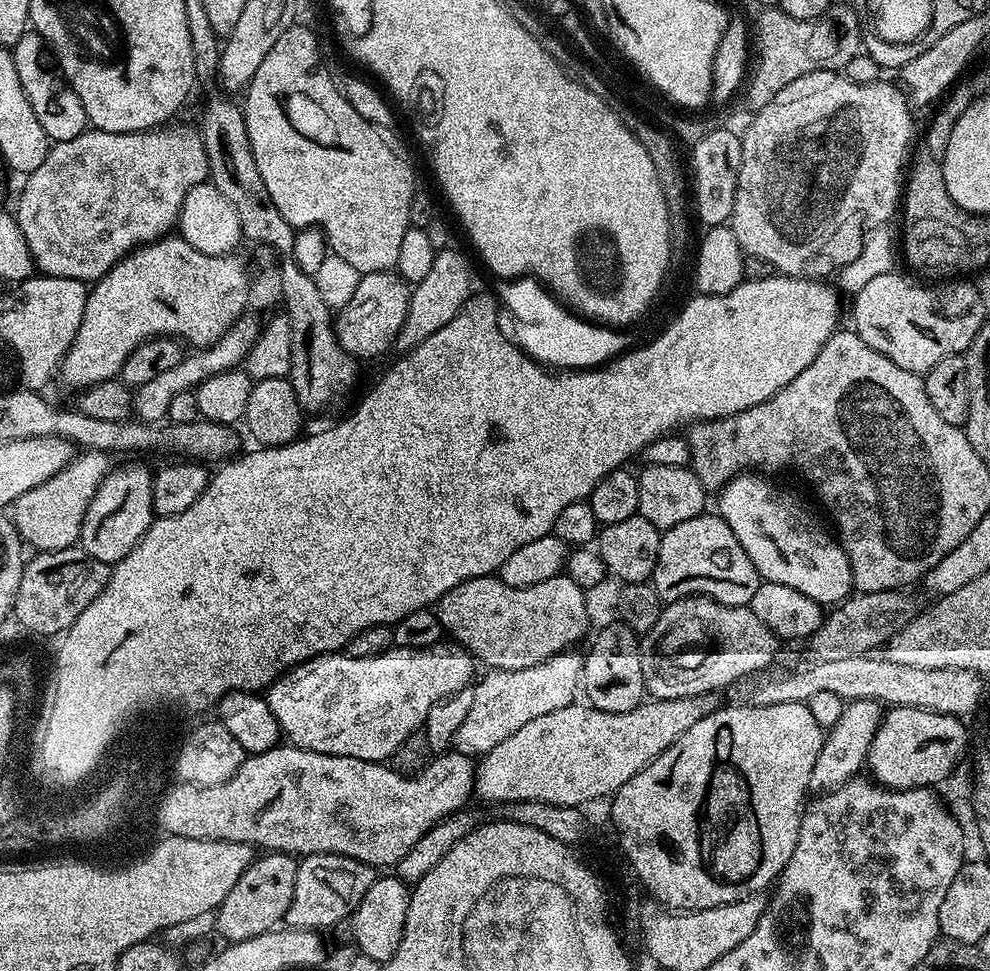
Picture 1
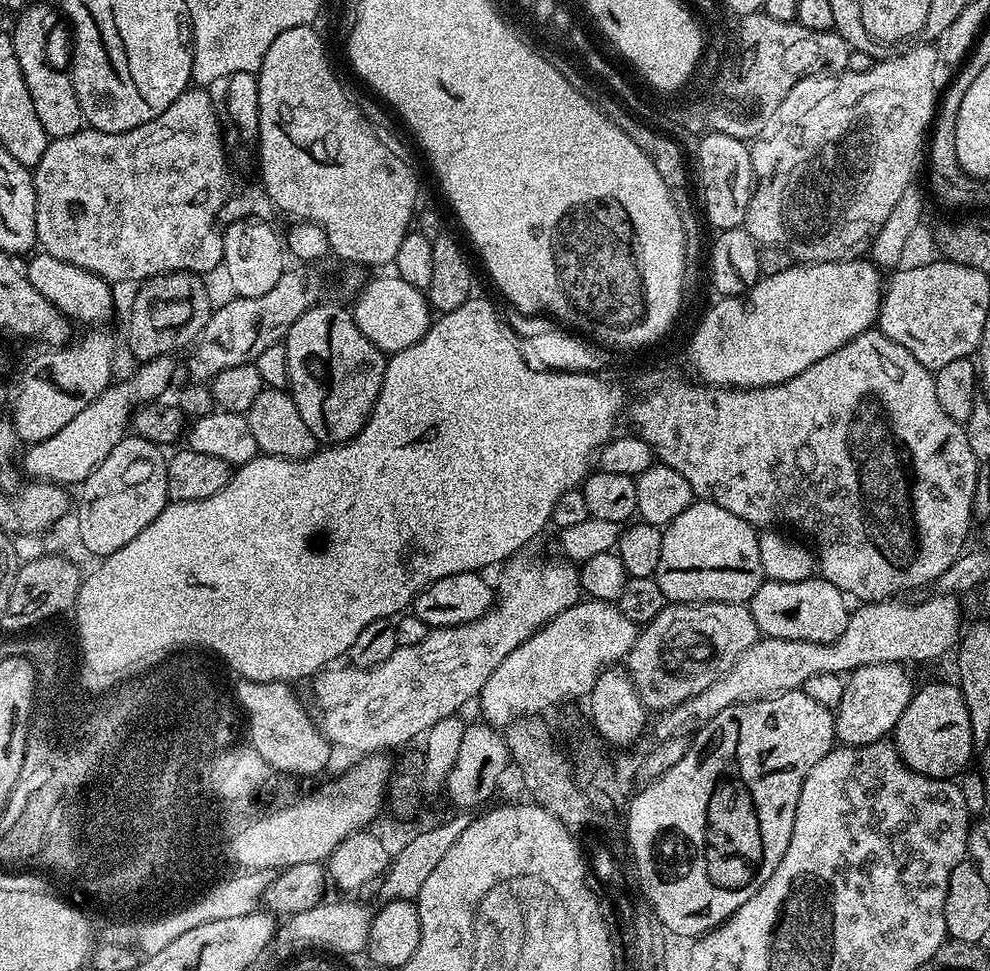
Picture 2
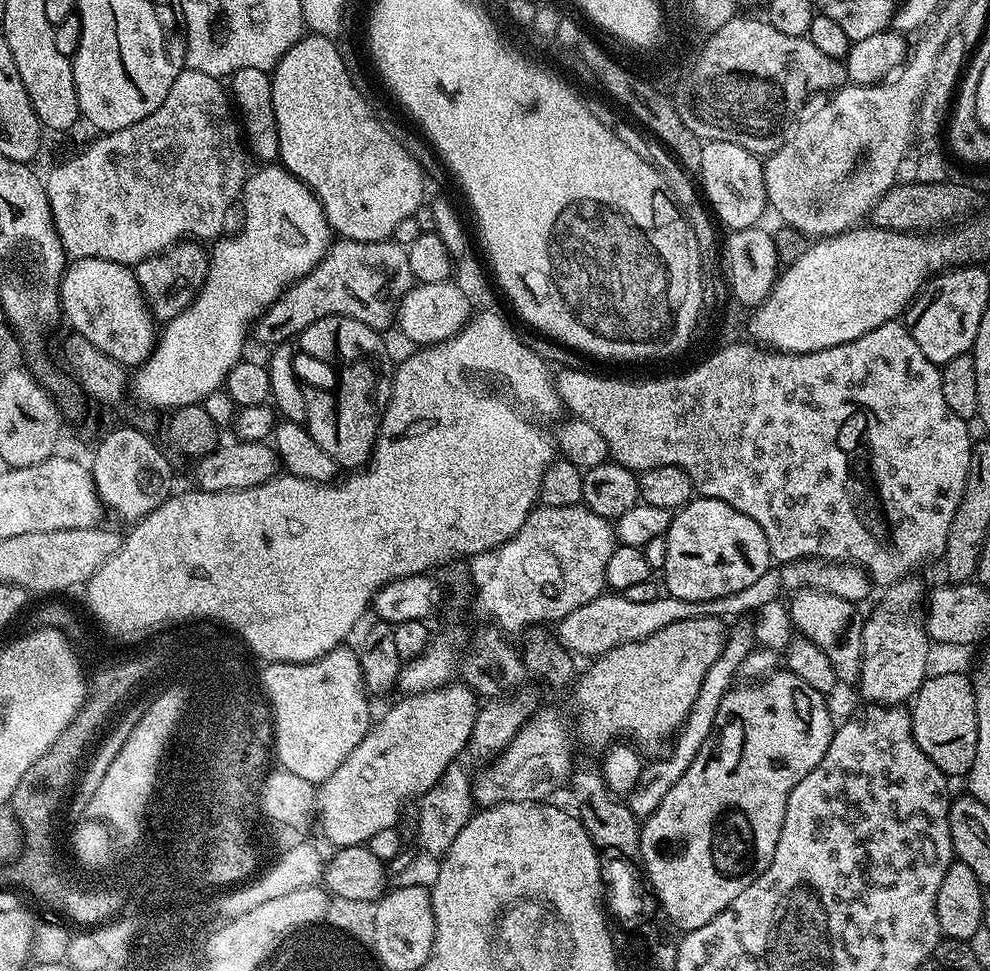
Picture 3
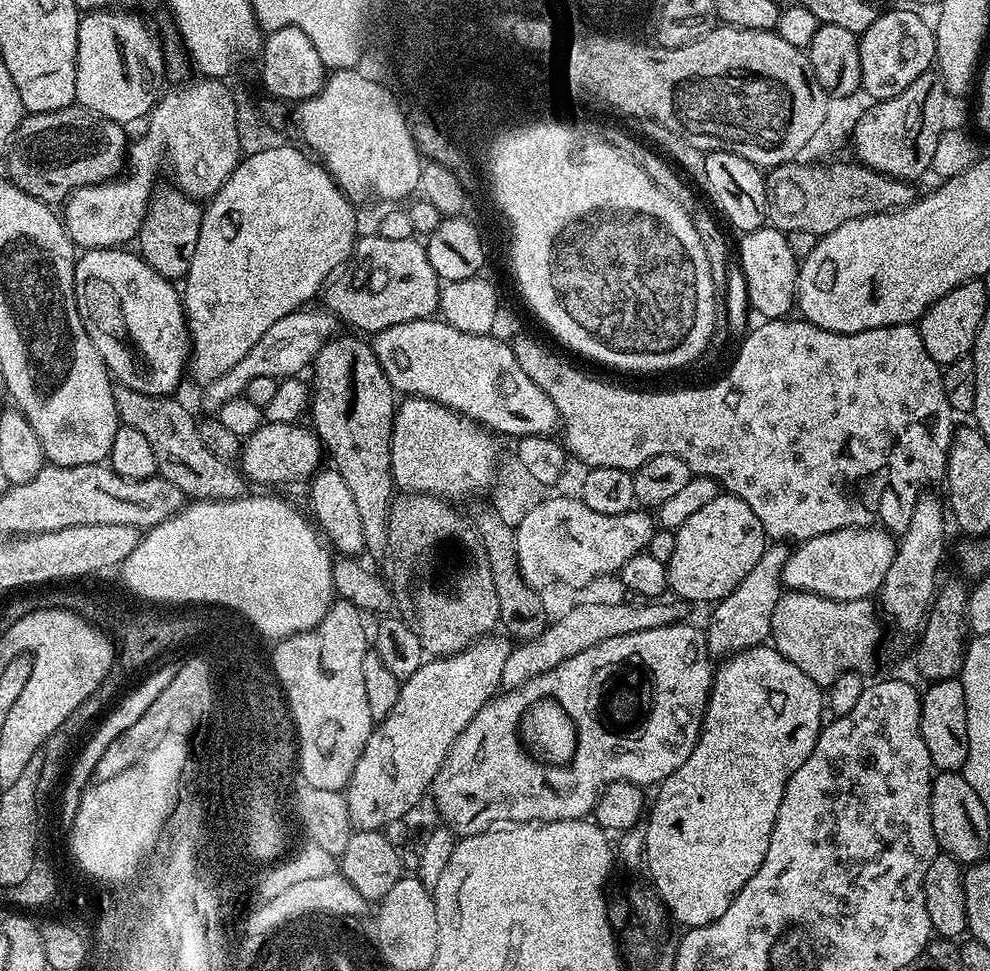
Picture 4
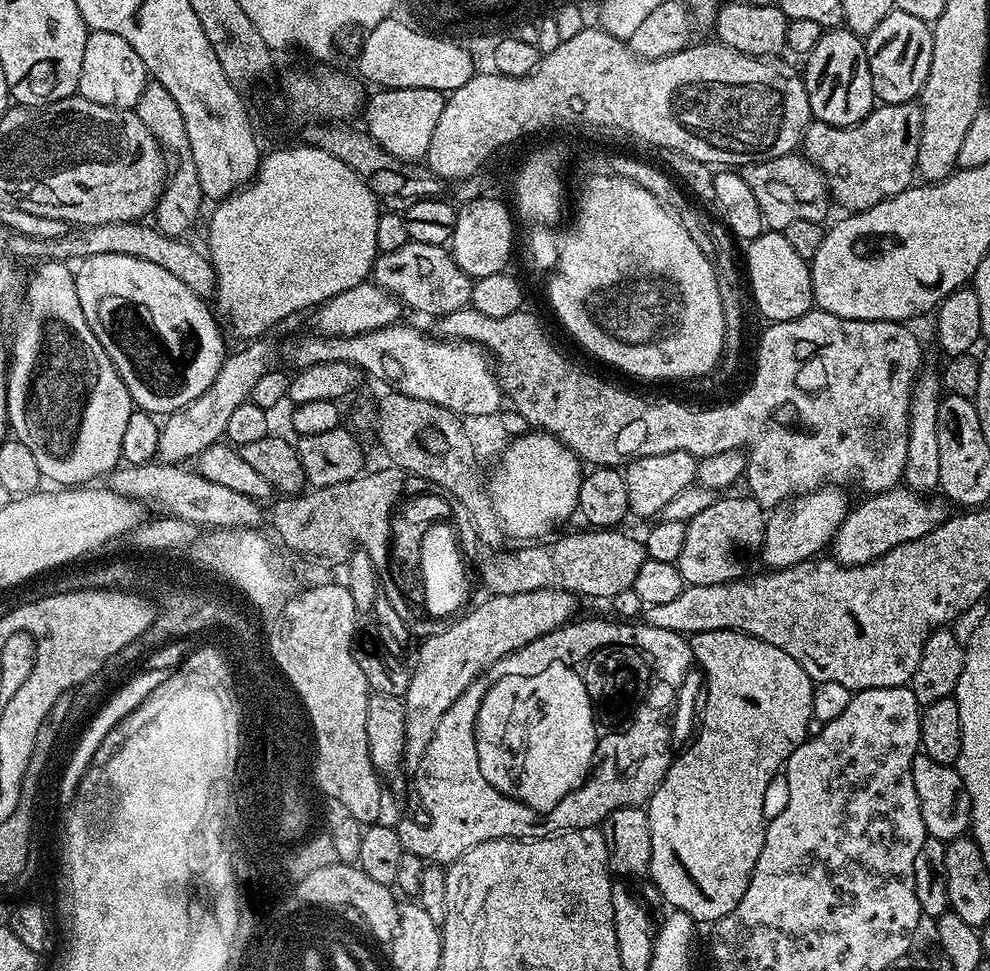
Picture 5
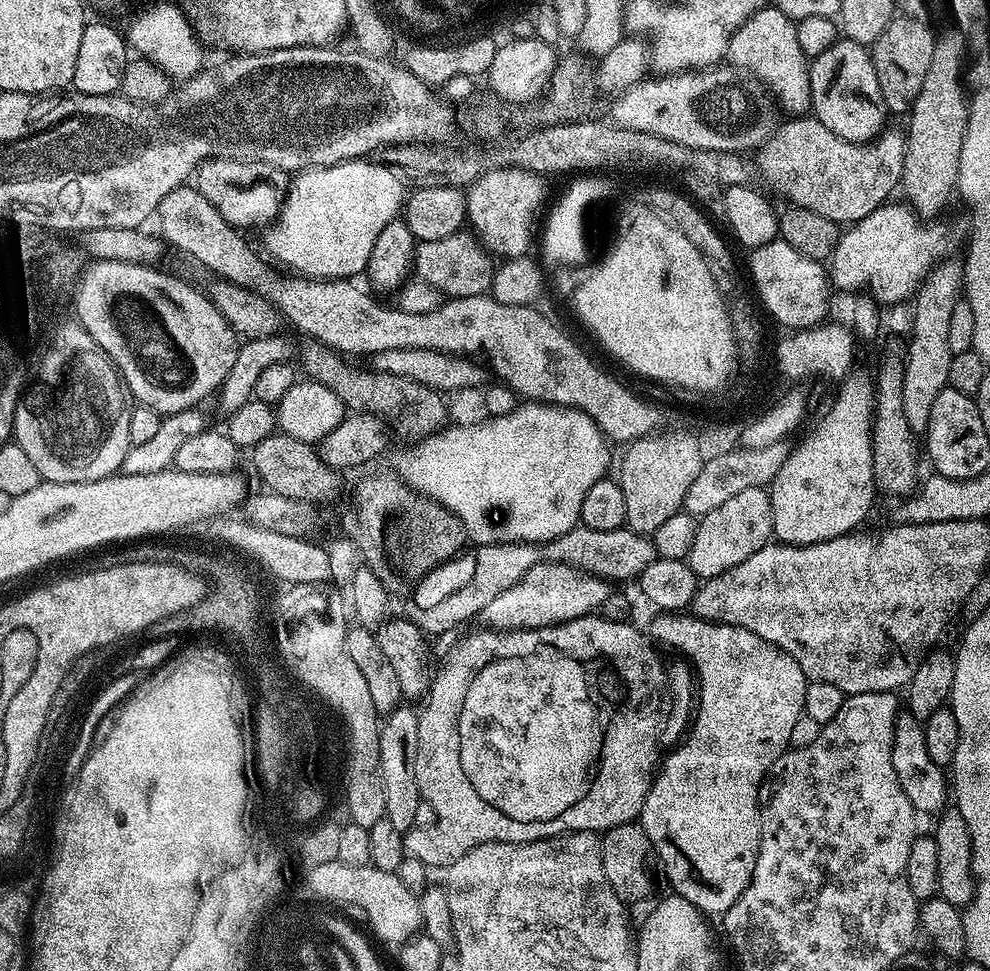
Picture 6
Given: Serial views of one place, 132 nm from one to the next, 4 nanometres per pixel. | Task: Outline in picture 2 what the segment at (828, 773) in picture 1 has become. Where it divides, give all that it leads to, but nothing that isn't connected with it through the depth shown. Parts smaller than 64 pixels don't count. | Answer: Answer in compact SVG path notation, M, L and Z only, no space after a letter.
M903 663L867 664L847 673L842 702L834 709L836 740L841 745L861 748L895 733L898 718L902 718L902 710L906 710L914 691L914 683L904 668Z

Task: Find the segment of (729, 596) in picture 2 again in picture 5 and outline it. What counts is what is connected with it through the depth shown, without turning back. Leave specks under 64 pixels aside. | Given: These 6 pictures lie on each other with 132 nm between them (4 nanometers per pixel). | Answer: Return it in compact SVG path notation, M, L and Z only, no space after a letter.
M743 495L717 498L713 504L706 506L706 510L702 510L702 514L688 521L686 542L675 563L685 585L714 586L739 580L745 575L744 559L748 552L755 548L757 551L763 545L766 512L751 495Z

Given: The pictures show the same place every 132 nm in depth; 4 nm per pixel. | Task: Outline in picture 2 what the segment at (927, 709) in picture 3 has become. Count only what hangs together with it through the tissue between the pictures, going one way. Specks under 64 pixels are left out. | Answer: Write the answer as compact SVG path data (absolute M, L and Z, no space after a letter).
M928 684L925 688L917 687L912 693L906 710L902 710L902 718L898 718L894 733L894 743L906 766L913 768L918 774L926 774L930 778L952 780L972 760L974 749L970 734L970 713L966 711L966 702L962 698L959 687L952 684Z

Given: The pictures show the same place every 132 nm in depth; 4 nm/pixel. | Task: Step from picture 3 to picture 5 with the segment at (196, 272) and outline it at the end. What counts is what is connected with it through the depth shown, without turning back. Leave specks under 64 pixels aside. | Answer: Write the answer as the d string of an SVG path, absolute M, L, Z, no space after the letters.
M149 82L140 92L134 111L136 117L142 122L142 126L146 126L146 130L150 130L150 134L154 134L156 143L164 149L174 165L168 179L164 182L160 201L154 209L155 227L167 236L183 237L188 234L184 232L190 231L192 223L199 218L200 203L205 203L206 197L200 188L198 170L194 166L194 158L190 154L190 142L186 138L182 110L178 110L178 102L174 102L174 98L170 98L170 90L166 90L166 86Z

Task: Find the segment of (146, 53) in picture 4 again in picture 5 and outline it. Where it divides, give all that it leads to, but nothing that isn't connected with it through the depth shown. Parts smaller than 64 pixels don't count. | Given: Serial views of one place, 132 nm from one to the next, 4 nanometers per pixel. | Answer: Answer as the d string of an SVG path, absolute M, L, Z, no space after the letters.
M89 31L86 50L82 54L82 74L80 75L79 95L90 102L121 110L135 109L140 92L150 77L142 58L134 51L134 46L118 34Z

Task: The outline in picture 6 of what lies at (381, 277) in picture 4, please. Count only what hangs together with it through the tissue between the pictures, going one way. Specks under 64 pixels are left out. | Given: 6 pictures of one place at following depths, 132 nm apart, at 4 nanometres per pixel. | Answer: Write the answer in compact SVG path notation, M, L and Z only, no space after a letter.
M461 230L438 242L417 243L414 272L419 279L430 282L430 286L434 286L445 297L482 296L492 287L494 263L491 259L493 257L489 249L471 231Z

